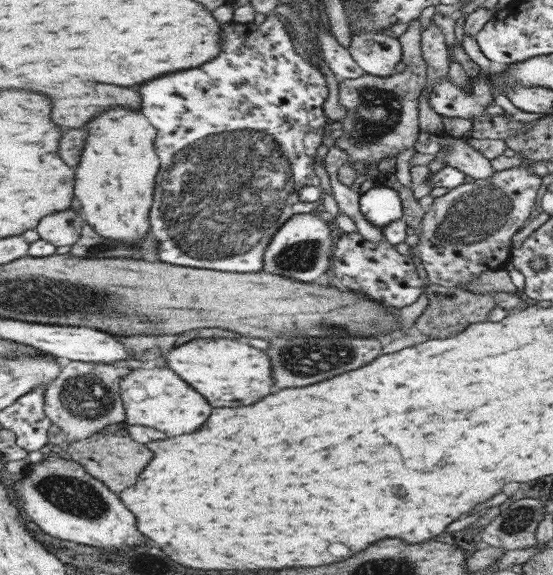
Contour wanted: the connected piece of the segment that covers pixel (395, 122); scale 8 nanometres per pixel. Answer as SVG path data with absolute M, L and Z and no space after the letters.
M420 19L407 24L406 30L399 35L406 65L403 72L389 77L363 74L357 79L339 80L339 103L346 109L345 117L340 121L342 134L336 139L337 147L349 154L349 159L340 167L341 183L351 186L356 176L355 167L360 164L383 161L385 157L397 157L401 151L416 147L420 133L420 97L428 81L428 62L422 49L424 28Z

